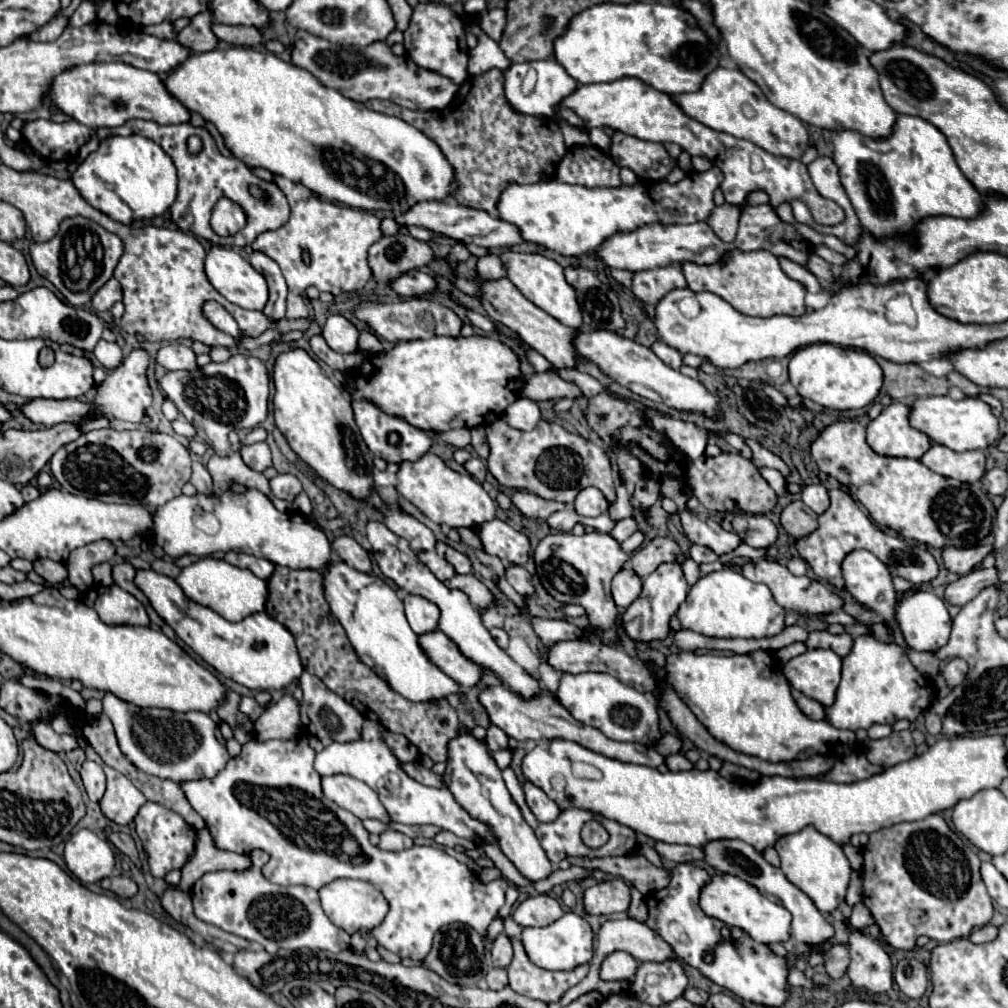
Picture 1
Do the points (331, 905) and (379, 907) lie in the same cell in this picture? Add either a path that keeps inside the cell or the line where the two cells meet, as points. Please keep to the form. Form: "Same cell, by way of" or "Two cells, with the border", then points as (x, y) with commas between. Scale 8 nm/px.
Same cell, by way of (355, 904)

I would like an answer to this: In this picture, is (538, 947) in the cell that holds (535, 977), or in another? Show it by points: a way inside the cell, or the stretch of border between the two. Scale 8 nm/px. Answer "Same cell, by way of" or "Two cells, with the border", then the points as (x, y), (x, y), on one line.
Two cells, with the border (520, 937), (528, 958), (536, 966), (544, 968), (544, 970), (566, 971), (589, 963)

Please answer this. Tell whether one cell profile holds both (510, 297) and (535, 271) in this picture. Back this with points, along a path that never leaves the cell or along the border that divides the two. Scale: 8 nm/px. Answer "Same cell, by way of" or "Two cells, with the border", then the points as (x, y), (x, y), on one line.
Two cells, with the border (506, 277), (530, 302), (533, 302), (538, 308), (559, 320), (564, 326), (577, 331)

